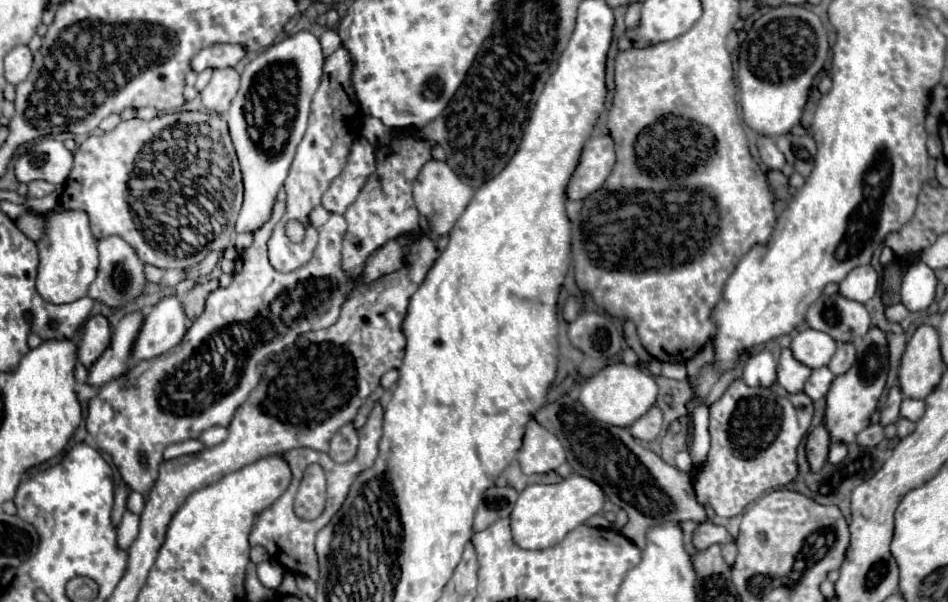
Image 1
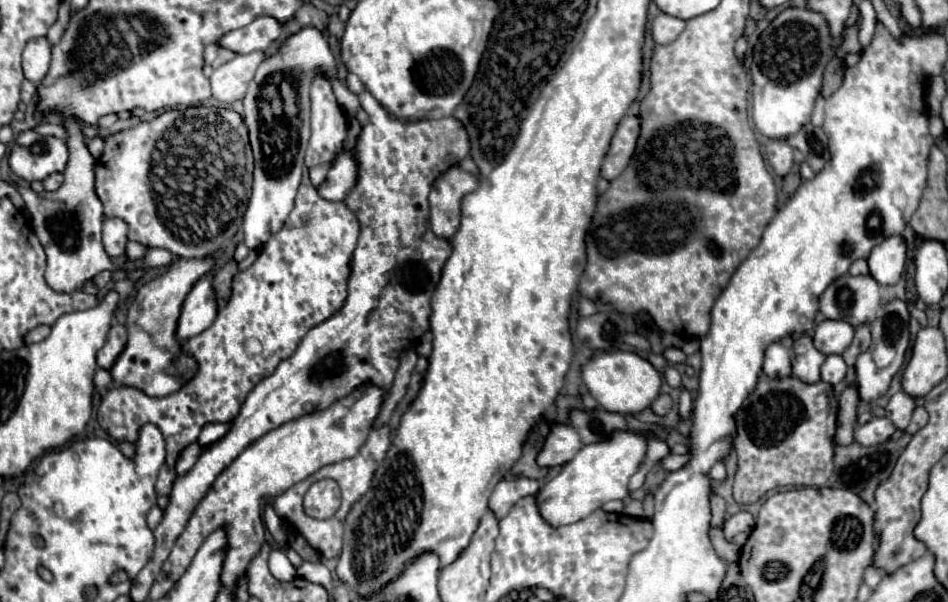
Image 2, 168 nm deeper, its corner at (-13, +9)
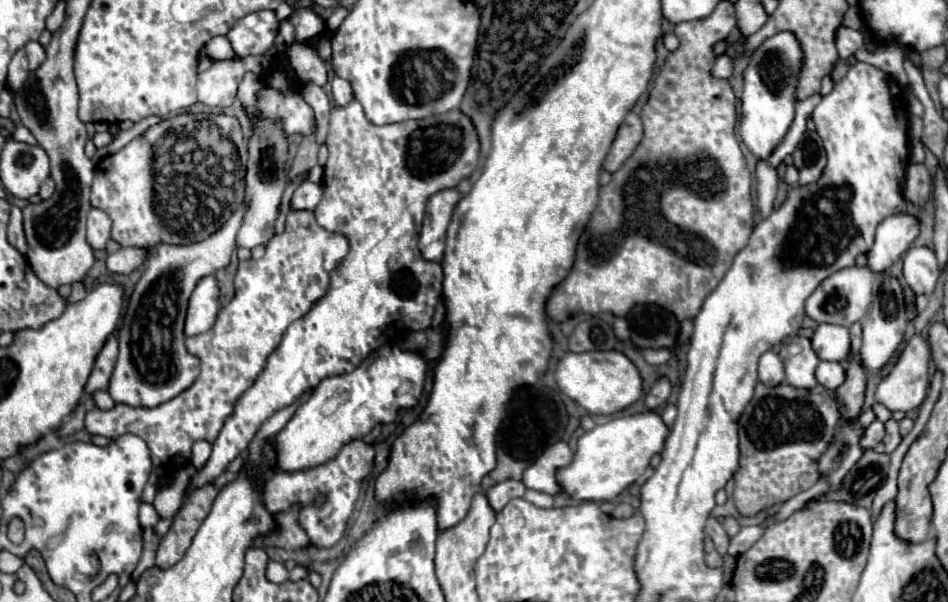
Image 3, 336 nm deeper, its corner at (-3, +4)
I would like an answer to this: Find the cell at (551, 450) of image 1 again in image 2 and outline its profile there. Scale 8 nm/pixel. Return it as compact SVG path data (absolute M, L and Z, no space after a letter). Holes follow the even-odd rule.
M553 425L551 433L537 457L539 467L557 467L571 461L581 449L579 433L569 425Z

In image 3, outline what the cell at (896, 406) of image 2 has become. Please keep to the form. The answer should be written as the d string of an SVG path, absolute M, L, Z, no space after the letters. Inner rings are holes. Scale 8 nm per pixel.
M889 418L887 422L885 422L885 438L883 438L883 444L885 444L885 452L893 452L897 446L899 446L899 442L901 442L901 434L899 434L899 424L897 424L897 420L893 420L893 418Z

